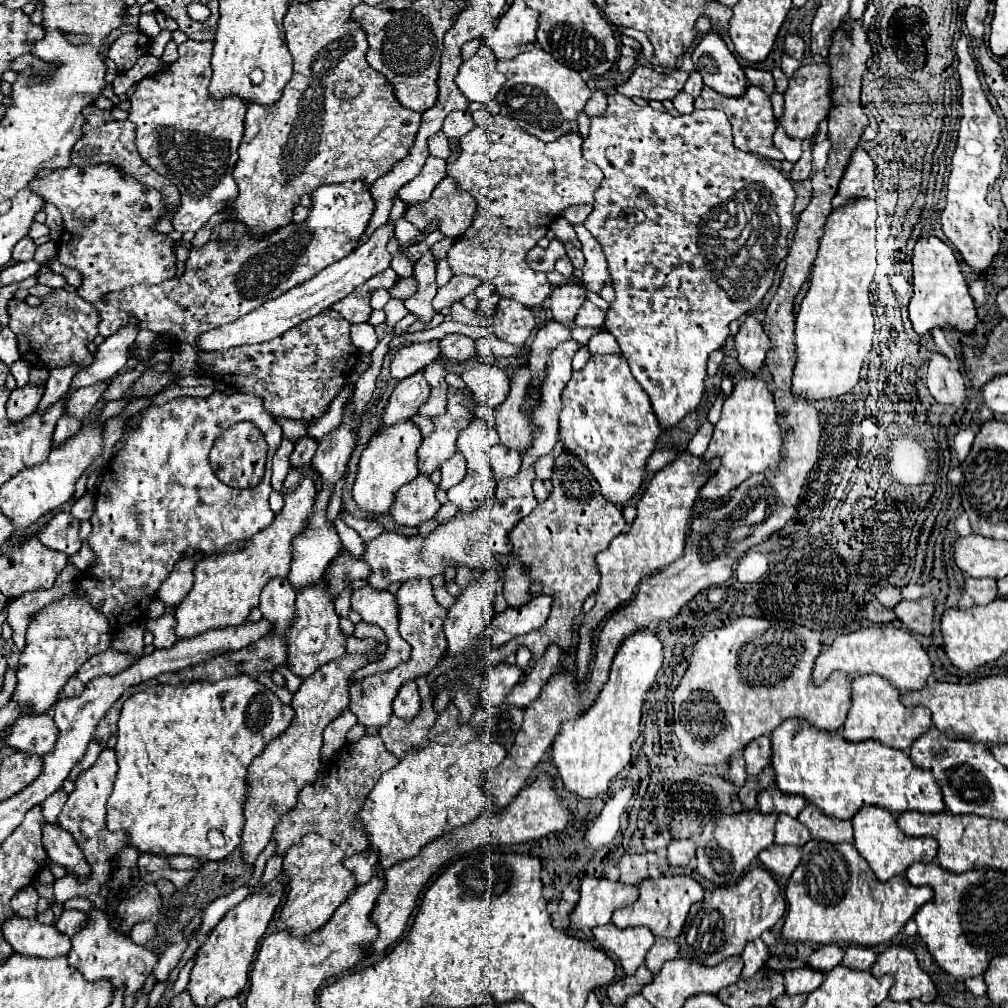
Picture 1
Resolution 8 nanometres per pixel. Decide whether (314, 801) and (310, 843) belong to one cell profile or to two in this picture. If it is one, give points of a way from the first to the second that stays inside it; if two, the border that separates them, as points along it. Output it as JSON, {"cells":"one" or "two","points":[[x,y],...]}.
{"cells":"two","points":[[284,855],[289,851],[294,841],[298,841],[301,836],[313,831],[329,838],[340,850],[340,855],[344,859]]}

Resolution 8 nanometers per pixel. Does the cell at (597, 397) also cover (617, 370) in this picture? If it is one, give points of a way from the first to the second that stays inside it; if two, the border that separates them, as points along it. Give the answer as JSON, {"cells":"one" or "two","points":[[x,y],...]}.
{"cells":"one","points":[[601,389]]}

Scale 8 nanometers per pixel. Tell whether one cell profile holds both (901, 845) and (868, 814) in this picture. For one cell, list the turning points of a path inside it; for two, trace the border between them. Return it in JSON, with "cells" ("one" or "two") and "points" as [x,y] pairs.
{"cells":"one","points":[[879,834]]}

